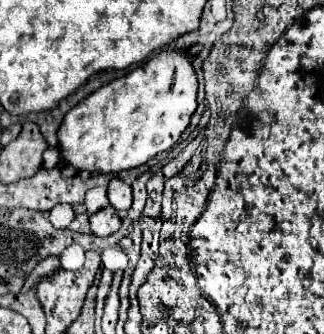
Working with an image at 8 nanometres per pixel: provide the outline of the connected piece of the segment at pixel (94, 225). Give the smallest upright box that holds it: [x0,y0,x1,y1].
[90,206,122,238]

